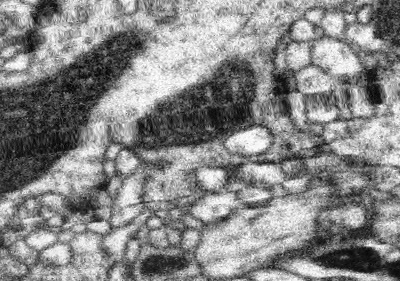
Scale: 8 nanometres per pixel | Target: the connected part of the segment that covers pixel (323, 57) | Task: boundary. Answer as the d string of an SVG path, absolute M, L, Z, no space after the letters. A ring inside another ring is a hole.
M327 36L313 40L311 55L311 63L323 68L336 80L361 80L364 63L348 41L343 42Z

